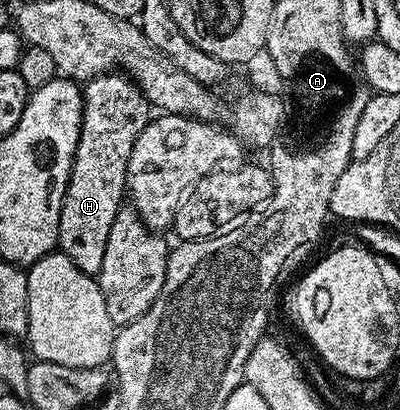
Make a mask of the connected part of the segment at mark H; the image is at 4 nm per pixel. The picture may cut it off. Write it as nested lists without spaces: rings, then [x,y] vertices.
[[[120,71],[104,72],[94,80],[84,81],[79,142],[75,146],[73,169],[63,198],[63,210],[59,214],[57,239],[59,251],[67,254],[83,274],[96,278],[99,270],[103,270],[103,254],[107,250],[107,237],[111,235],[111,222],[115,222],[115,214],[127,196],[127,162],[131,150],[135,150],[135,138],[143,134],[150,119],[149,99],[134,80]]]

